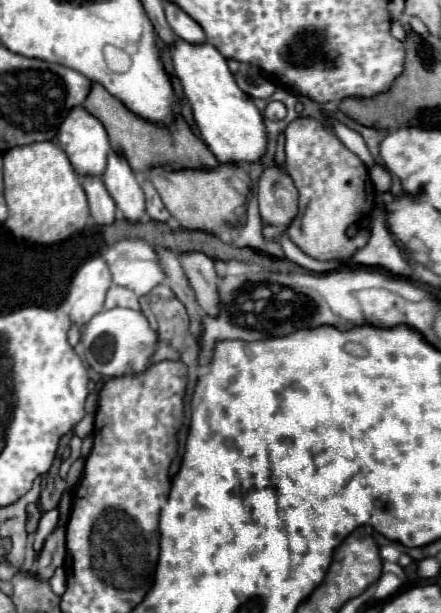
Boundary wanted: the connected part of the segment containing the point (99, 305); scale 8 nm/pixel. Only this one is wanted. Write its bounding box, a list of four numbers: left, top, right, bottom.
[69,256,111,324]

